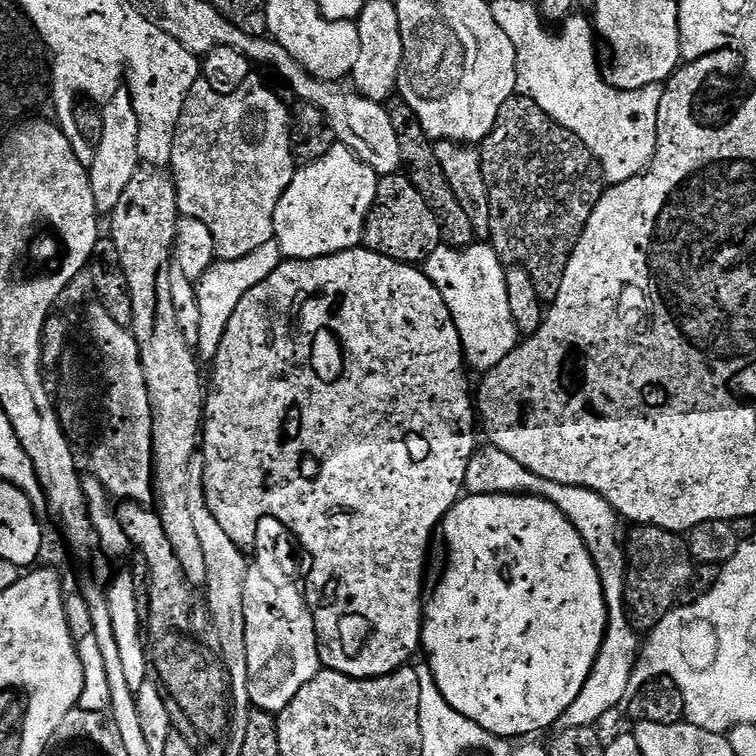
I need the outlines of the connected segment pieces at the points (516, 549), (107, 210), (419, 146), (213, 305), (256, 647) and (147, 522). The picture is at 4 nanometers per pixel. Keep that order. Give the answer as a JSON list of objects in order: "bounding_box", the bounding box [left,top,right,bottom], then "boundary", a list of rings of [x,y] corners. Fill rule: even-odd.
[{"bounding_box":[422,494,609,738],"boundary":[[[471,494],[465,495],[463,498],[457,500],[454,507],[445,514],[442,521],[442,533],[444,532],[444,544],[448,547],[448,565],[444,568],[444,573],[440,576],[440,581],[436,584],[436,589],[432,592],[432,597],[427,597],[426,603],[422,608],[422,652],[428,655],[426,667],[432,673],[432,680],[438,686],[440,696],[446,698],[448,705],[454,710],[458,710],[458,714],[462,714],[466,718],[470,718],[470,722],[478,722],[478,726],[482,726],[482,730],[486,730],[490,734],[501,738],[513,738],[512,736],[524,736],[520,738],[532,738],[535,732],[540,732],[543,728],[548,728],[559,721],[560,716],[570,707],[574,702],[574,698],[578,698],[578,694],[582,690],[582,686],[586,686],[586,678],[590,674],[590,670],[594,666],[594,662],[600,653],[600,647],[604,641],[604,631],[608,628],[608,610],[609,603],[604,602],[606,593],[598,570],[592,561],[592,555],[588,552],[588,547],[585,546],[583,538],[578,534],[578,530],[574,530],[574,526],[562,514],[562,510],[558,510],[552,505],[549,500],[543,500],[540,496],[529,496],[527,494],[497,494],[494,496],[473,496]]]},{"bounding_box":[88,90,142,214],"boundary":[[[121,90],[103,101],[101,118],[102,140],[94,146],[93,166],[88,169],[88,177],[90,190],[94,190],[97,213],[111,214],[114,206],[118,206],[126,186],[130,186],[130,178],[134,178],[134,174],[142,168],[142,116],[136,113],[136,104],[131,94]]]},{"bounding_box":[384,94,475,248],"boundary":[[[398,94],[389,97],[384,107],[396,132],[405,175],[411,185],[426,199],[427,206],[435,214],[439,224],[441,243],[450,248],[466,248],[475,243],[473,223],[470,222],[466,210],[463,210],[462,204],[454,195],[454,190],[451,190],[450,184],[446,181],[442,166],[439,165],[435,143],[422,130],[414,110],[410,109],[409,104]]]},{"bounding_box":[195,242,281,362],"boundary":[[[273,242],[266,246],[258,246],[258,250],[254,250],[254,254],[248,254],[246,258],[216,260],[202,274],[200,280],[195,281],[198,310],[202,314],[202,323],[198,326],[198,346],[195,351],[201,361],[211,362],[216,359],[218,346],[222,346],[222,334],[230,322],[230,314],[234,314],[234,309],[238,307],[238,302],[242,302],[245,294],[254,290],[258,282],[270,278],[270,274],[274,274],[274,270],[281,262],[280,247]]]},{"bounding_box":[243,520,322,714],"boundary":[[[264,520],[260,526],[260,551],[254,556],[254,562],[264,574],[264,580],[278,589],[279,596],[272,602],[258,602],[246,598],[243,602],[243,618],[246,621],[246,662],[243,671],[248,671],[248,693],[246,699],[253,709],[261,712],[278,714],[310,682],[322,671],[317,648],[317,621],[315,615],[308,610],[303,596],[292,586],[292,560],[294,542],[286,542],[280,536],[282,526]],[[268,547],[282,556],[268,554]]]},{"bounding_box":[115,502,195,628],"boundary":[[[124,502],[121,508],[115,509],[118,522],[126,534],[129,545],[136,548],[135,555],[146,562],[148,571],[148,614],[146,628],[168,628],[168,626],[190,626],[192,614],[192,598],[190,593],[195,590],[182,574],[178,566],[177,555],[165,536],[160,517],[155,511],[147,512],[140,502]]]}]

